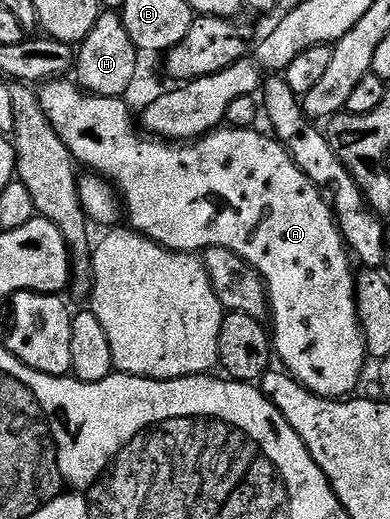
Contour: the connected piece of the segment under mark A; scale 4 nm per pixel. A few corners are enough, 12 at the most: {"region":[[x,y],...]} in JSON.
{"region":[[41,83],[75,163],[165,250],[236,252],[272,350],[342,400],[368,363],[327,195],[277,138],[143,136]]}

